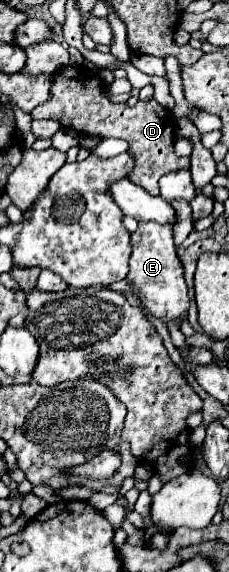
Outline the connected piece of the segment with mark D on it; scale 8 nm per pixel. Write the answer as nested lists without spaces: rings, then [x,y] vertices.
[[[64,67],[52,79],[50,101],[38,105],[32,119],[56,119],[60,123],[72,123],[78,135],[96,137],[118,137],[130,143],[130,153],[136,157],[136,167],[130,173],[130,181],[140,185],[146,193],[158,195],[158,181],[162,175],[176,169],[188,169],[188,157],[178,157],[174,153],[174,115],[160,107],[154,99],[138,101],[138,105],[128,107],[126,103],[114,105],[104,93],[102,81],[94,73],[86,73],[86,67]]]

